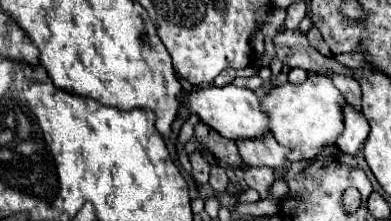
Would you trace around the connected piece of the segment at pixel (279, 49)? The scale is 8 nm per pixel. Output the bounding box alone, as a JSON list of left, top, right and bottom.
[274,29,354,77]

